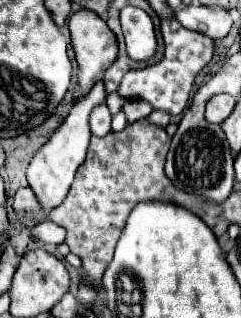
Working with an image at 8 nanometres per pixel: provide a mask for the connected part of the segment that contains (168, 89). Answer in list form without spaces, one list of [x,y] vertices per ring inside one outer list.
[[[162,19],[160,33],[164,37],[164,57],[156,65],[128,71],[118,87],[118,95],[124,99],[146,99],[154,109],[168,111],[170,115],[180,115],[190,101],[190,91],[196,75],[212,59],[214,41],[202,33],[182,27],[176,19]]]

